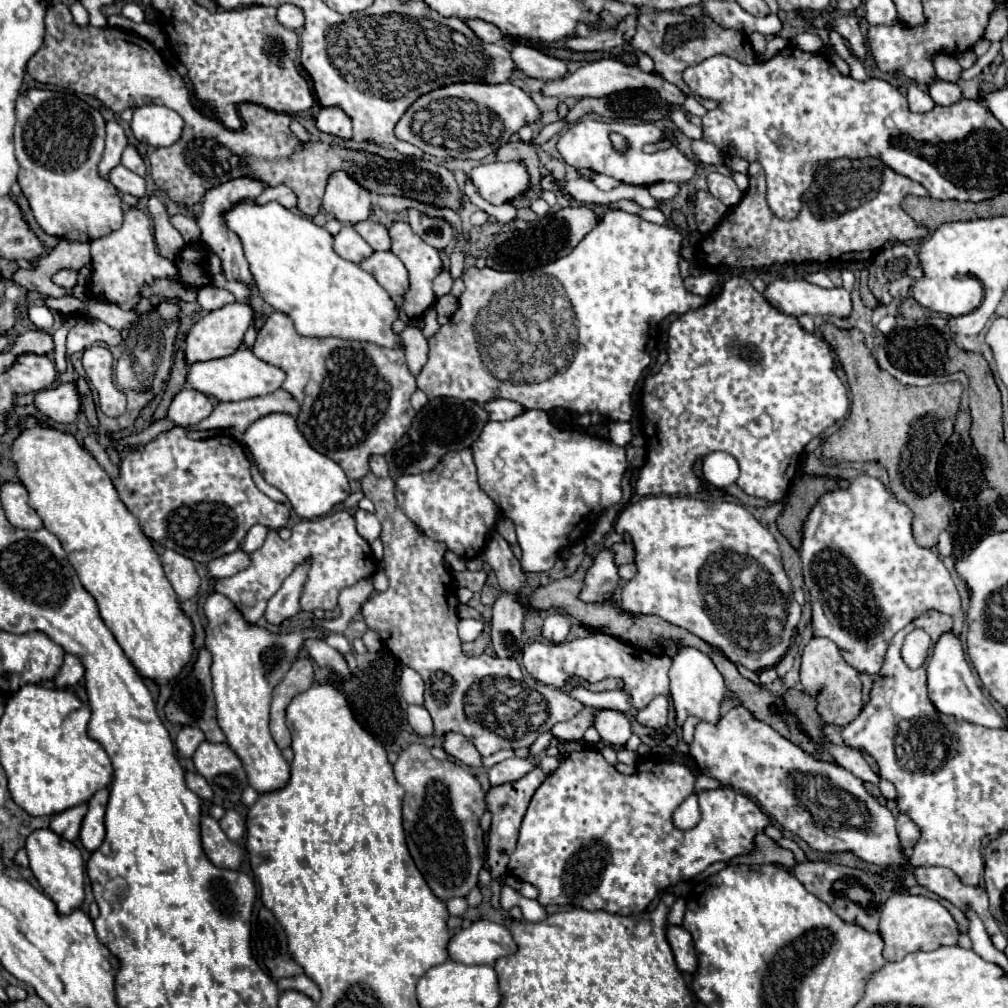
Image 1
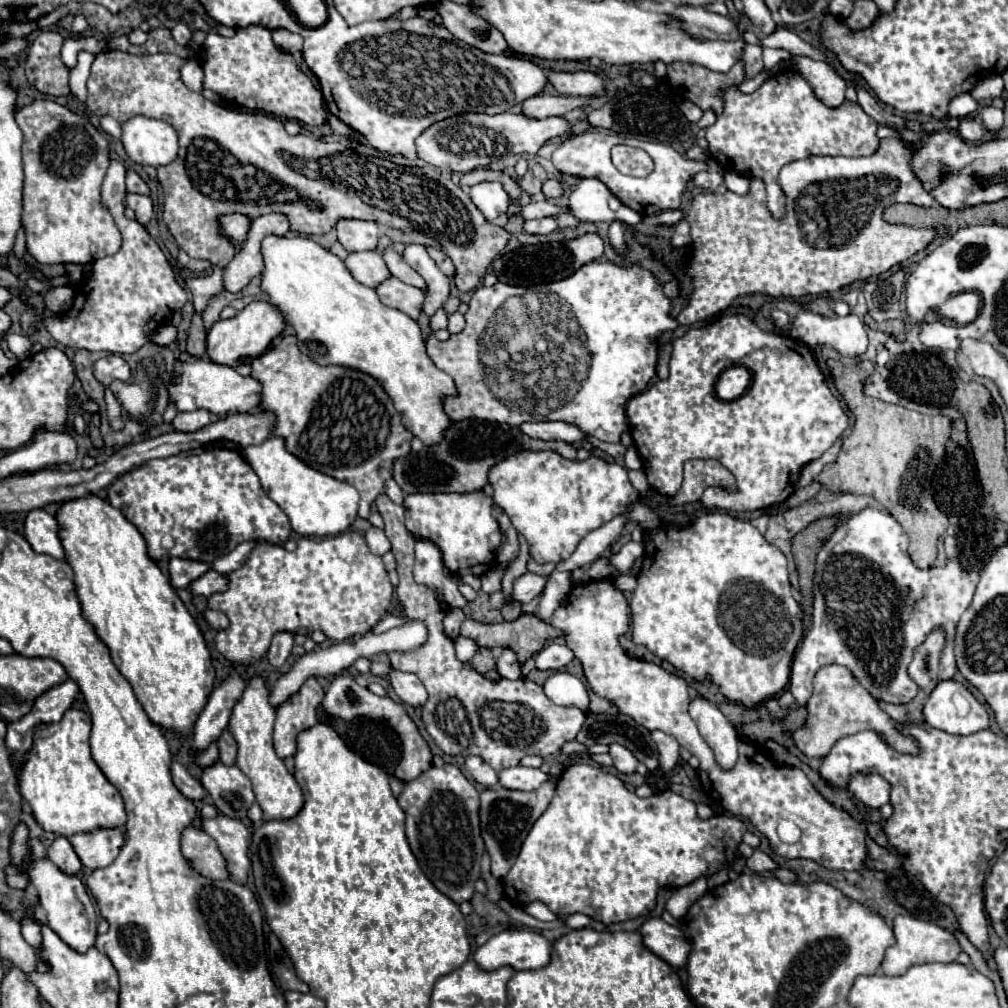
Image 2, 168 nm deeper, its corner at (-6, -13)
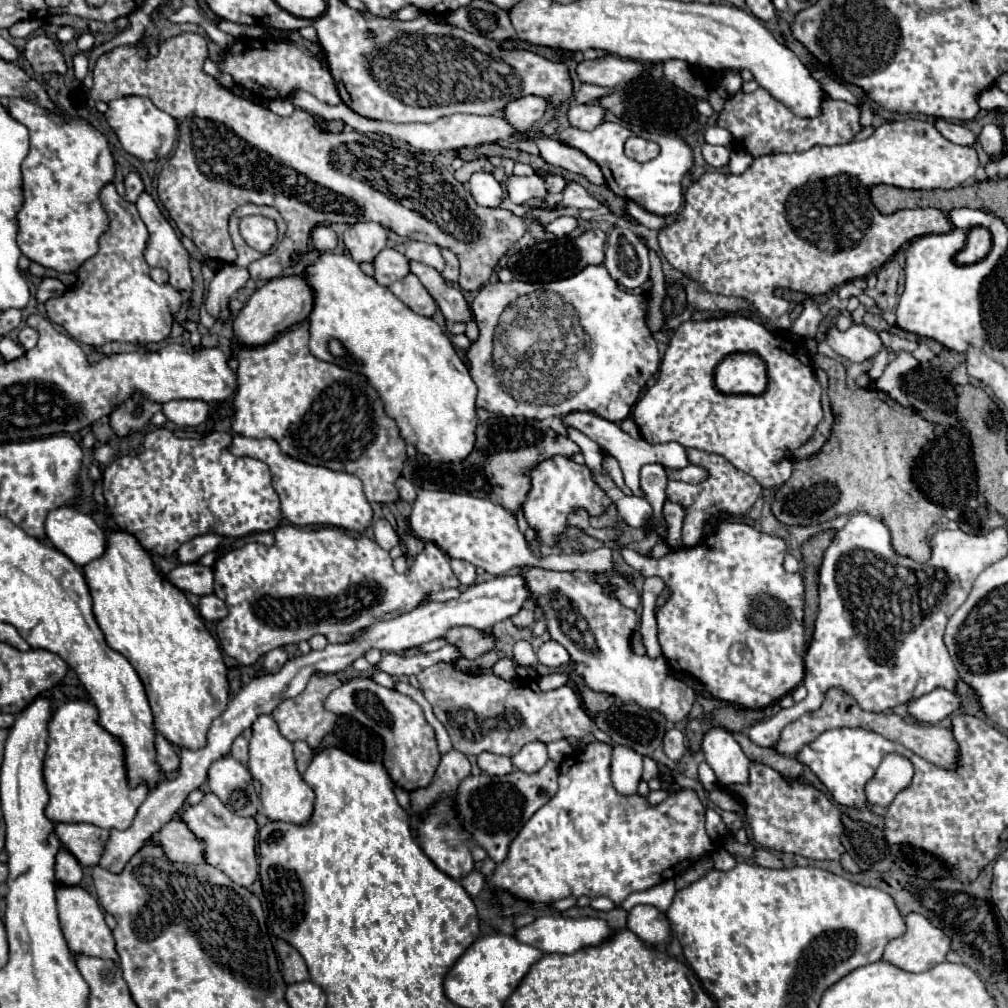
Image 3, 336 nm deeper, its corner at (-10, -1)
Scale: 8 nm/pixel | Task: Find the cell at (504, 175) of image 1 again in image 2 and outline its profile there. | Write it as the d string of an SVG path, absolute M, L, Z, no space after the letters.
M480 182L470 190L470 198L486 220L494 220L506 212L510 196L500 182Z

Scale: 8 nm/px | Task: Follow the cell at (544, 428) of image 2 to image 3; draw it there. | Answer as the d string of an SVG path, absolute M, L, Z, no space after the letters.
M572 412L568 416L564 416L564 426L574 426L580 432L584 432L590 440L594 440L602 450L606 450L610 456L614 456L620 462L620 468L624 472L624 480L628 484L628 488L634 492L634 496L642 496L640 490L640 468L644 464L662 464L664 468L672 468L672 470L682 470L686 466L690 466L686 448L678 442L666 442L666 444L650 444L644 438L634 440L630 434L626 434L624 430L620 430L620 426L616 426L614 422L608 422L600 416L594 416L590 412Z

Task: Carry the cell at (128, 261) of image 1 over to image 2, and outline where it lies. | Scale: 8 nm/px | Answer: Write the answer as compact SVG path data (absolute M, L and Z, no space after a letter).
M112 160L102 182L102 204L112 212L122 232L122 248L114 256L94 262L92 274L80 284L74 306L64 316L42 318L44 328L60 344L74 350L104 350L112 354L132 354L148 342L148 336L164 322L166 316L180 310L188 302L186 288L176 280L168 258L136 220L124 216L126 168Z

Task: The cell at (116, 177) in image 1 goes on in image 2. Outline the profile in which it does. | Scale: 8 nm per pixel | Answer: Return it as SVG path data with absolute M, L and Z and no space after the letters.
M128 194L128 196L126 196L126 206L130 206L130 208L136 212L136 220L138 220L142 226L148 224L148 220L150 220L152 214L154 214L152 200L150 200L150 196L146 196L146 194Z

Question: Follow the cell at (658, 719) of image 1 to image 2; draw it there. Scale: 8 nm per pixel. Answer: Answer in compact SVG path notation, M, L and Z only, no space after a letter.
M654 730L652 732L652 740L656 742L658 750L660 750L660 768L662 770L672 770L678 762L678 748L680 744L676 742L674 736L666 734L666 732L660 732L660 730Z

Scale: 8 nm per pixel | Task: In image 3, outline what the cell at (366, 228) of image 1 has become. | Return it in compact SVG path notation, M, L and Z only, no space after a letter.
M410 262L410 270L418 276L418 280L424 284L424 288L436 300L436 304L440 306L440 310L448 322L464 322L466 324L472 320L470 306L464 300L462 292L456 290L452 284L448 284L440 276L440 272L436 272L434 268L424 266L420 262Z

